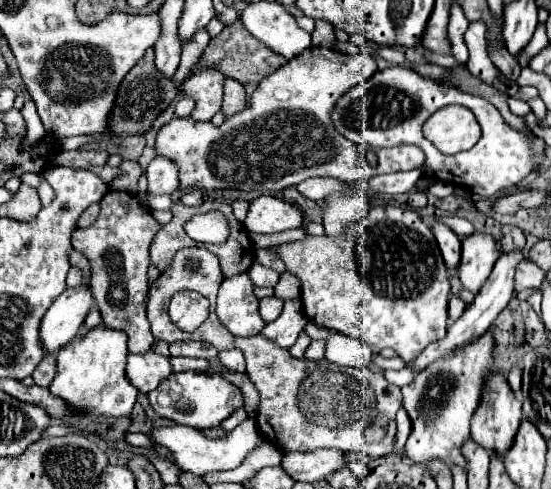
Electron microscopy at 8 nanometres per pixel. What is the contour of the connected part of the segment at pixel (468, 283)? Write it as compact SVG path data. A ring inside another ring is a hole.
M473 233L463 237L461 247L463 253L459 263L459 279L465 289L477 293L501 255L499 241L487 233Z

